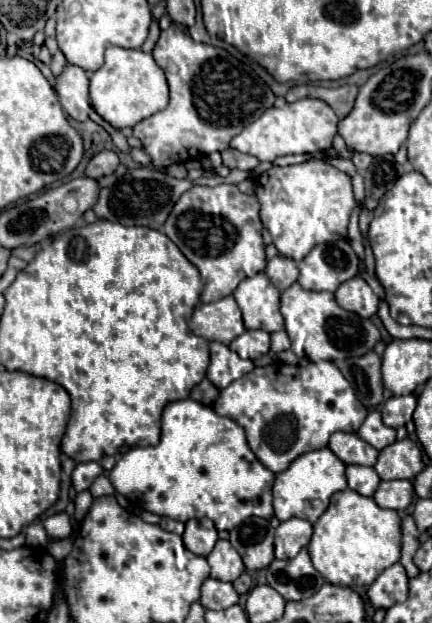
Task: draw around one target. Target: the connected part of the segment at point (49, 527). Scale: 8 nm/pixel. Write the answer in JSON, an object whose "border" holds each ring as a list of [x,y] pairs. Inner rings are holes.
{"border":[[[66,511],[62,513],[54,513],[50,517],[44,519],[44,529],[48,533],[48,537],[52,539],[64,539],[72,533],[72,523],[70,523],[70,515]]]}

